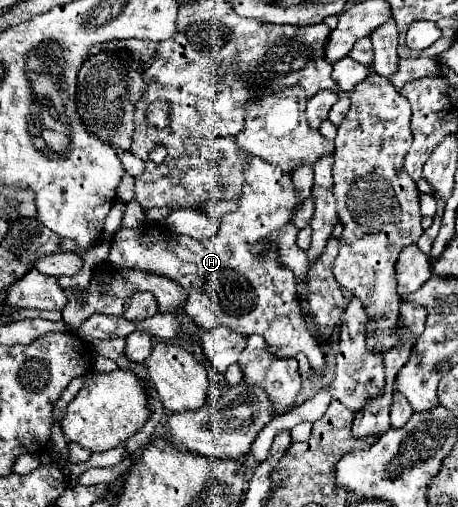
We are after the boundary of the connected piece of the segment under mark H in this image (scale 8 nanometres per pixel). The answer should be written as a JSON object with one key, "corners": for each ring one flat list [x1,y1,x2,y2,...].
{"corners":[[251,156,243,162,243,192,235,200,237,210,225,214,221,218,221,228,215,236,209,240,193,240,189,236,179,236,173,230,159,226,155,222,145,222,139,228,121,228,115,236,115,242,111,244,109,262,115,268,139,268,149,274,163,274,165,278,171,278,173,282,181,284,187,292,187,300,183,310,195,320,197,326,201,326,205,332,213,330,215,326,229,326,237,330,241,336,253,336,259,334,267,342,267,350,277,358,293,358,297,352,305,352,315,372,323,372,323,352,319,348,319,342,313,340,309,330,305,330,305,322,301,322,301,306,297,298,297,280,295,274,285,268,279,262,279,250,275,246,269,246,261,250,259,254,249,252,255,242,261,242,263,238,269,238,273,230,283,228,291,220,291,210,295,206,295,188,291,182,291,174,285,174,279,166,265,162,263,158]]}

